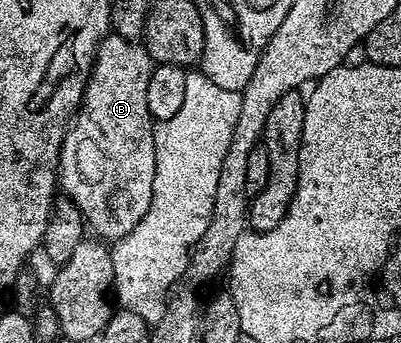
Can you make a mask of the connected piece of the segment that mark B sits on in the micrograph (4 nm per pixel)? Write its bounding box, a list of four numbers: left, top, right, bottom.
[58,32,156,239]

